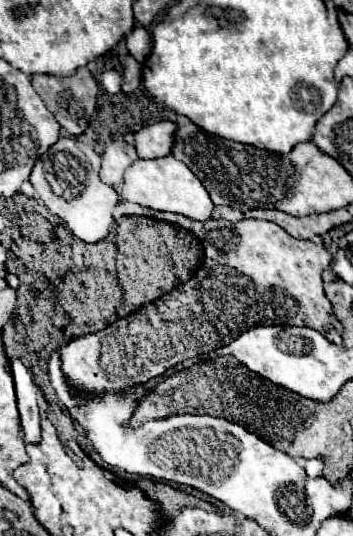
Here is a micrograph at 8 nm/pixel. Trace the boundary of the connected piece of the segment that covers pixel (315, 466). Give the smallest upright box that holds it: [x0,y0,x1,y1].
[303,459,325,477]

